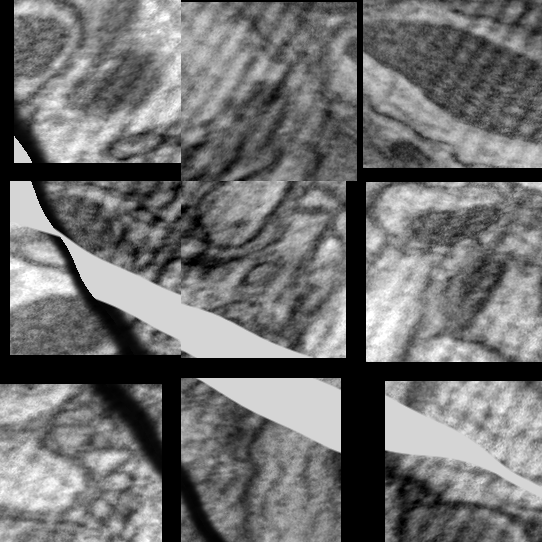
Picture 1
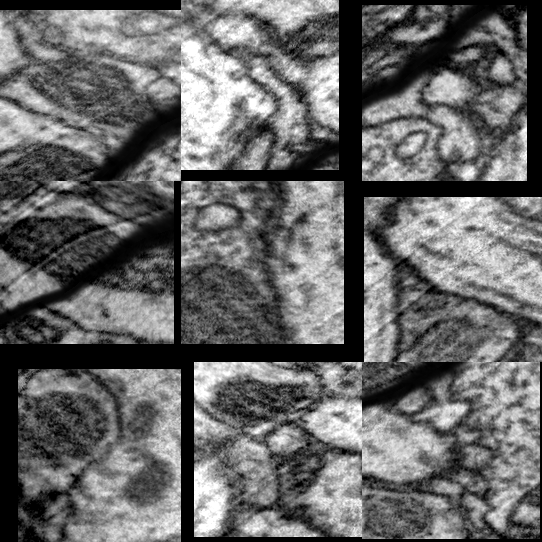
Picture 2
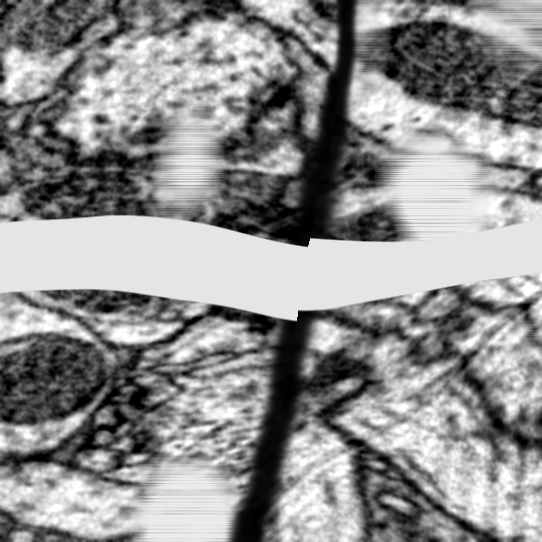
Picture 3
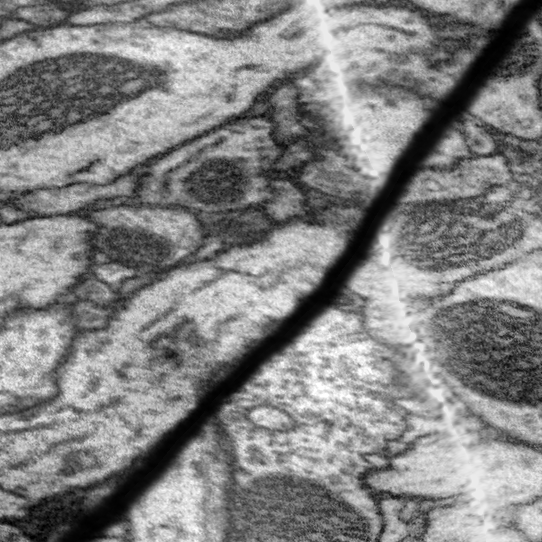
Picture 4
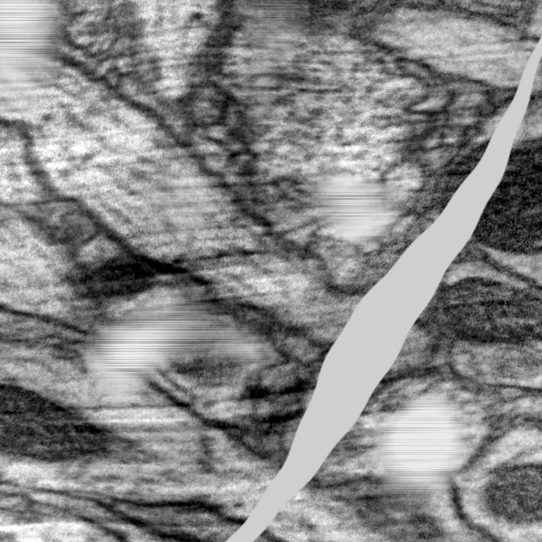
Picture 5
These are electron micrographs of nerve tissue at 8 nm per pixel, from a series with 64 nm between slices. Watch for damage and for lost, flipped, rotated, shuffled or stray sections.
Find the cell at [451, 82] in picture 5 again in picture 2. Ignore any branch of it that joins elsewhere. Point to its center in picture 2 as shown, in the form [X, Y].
[414, 400]

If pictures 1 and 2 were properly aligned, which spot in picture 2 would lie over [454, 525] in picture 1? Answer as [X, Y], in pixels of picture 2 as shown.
[445, 313]

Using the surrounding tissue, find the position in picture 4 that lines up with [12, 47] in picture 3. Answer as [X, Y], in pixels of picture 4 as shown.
[519, 76]

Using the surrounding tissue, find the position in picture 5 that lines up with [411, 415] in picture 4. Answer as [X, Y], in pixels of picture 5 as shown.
[426, 96]

